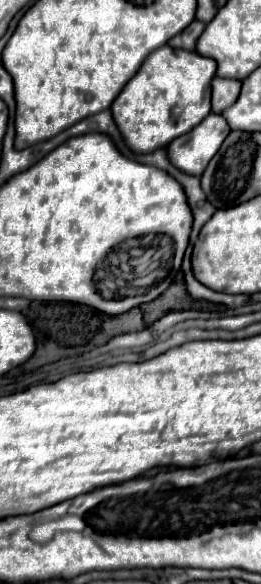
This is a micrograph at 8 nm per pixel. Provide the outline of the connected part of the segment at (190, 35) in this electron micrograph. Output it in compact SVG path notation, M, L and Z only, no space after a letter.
M193 20L183 32L179 32L177 36L173 36L173 40L169 40L167 44L173 46L173 48L183 48L183 50L193 50L195 48L195 42L197 38L201 36L205 24L199 22L199 20Z

